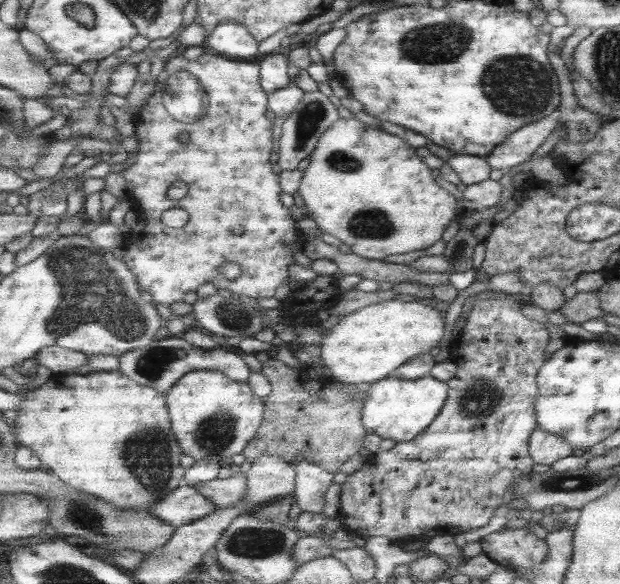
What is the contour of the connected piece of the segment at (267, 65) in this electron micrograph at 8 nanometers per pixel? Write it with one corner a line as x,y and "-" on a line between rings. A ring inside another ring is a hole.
269,54
259,63
259,82
262,89
272,93
291,83
288,76
289,57
284,54

